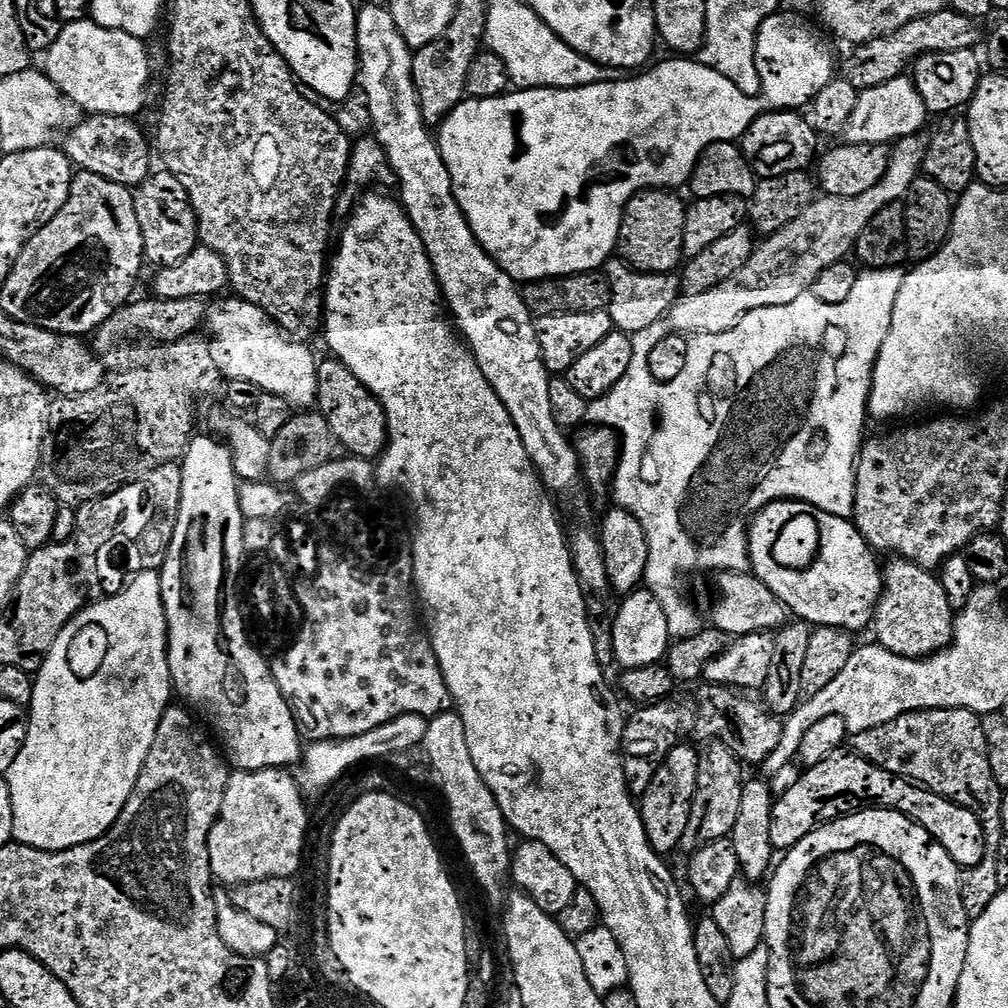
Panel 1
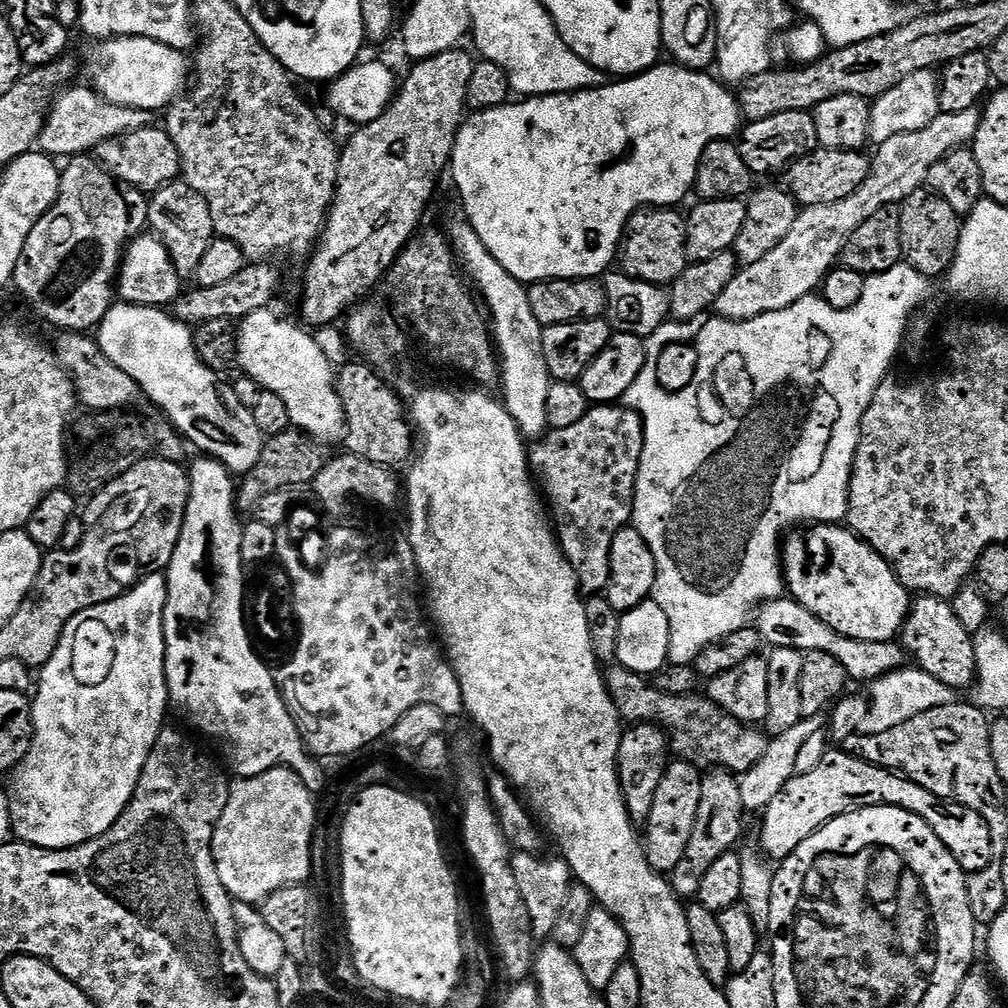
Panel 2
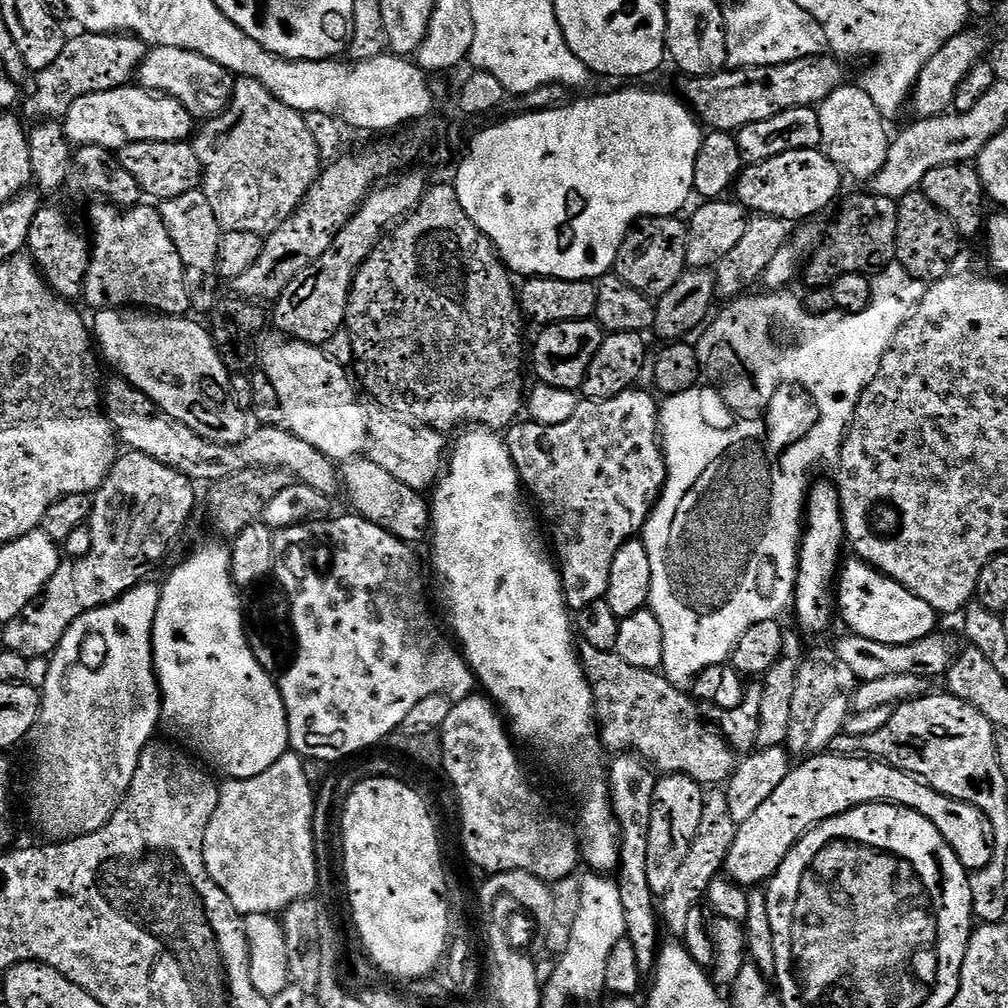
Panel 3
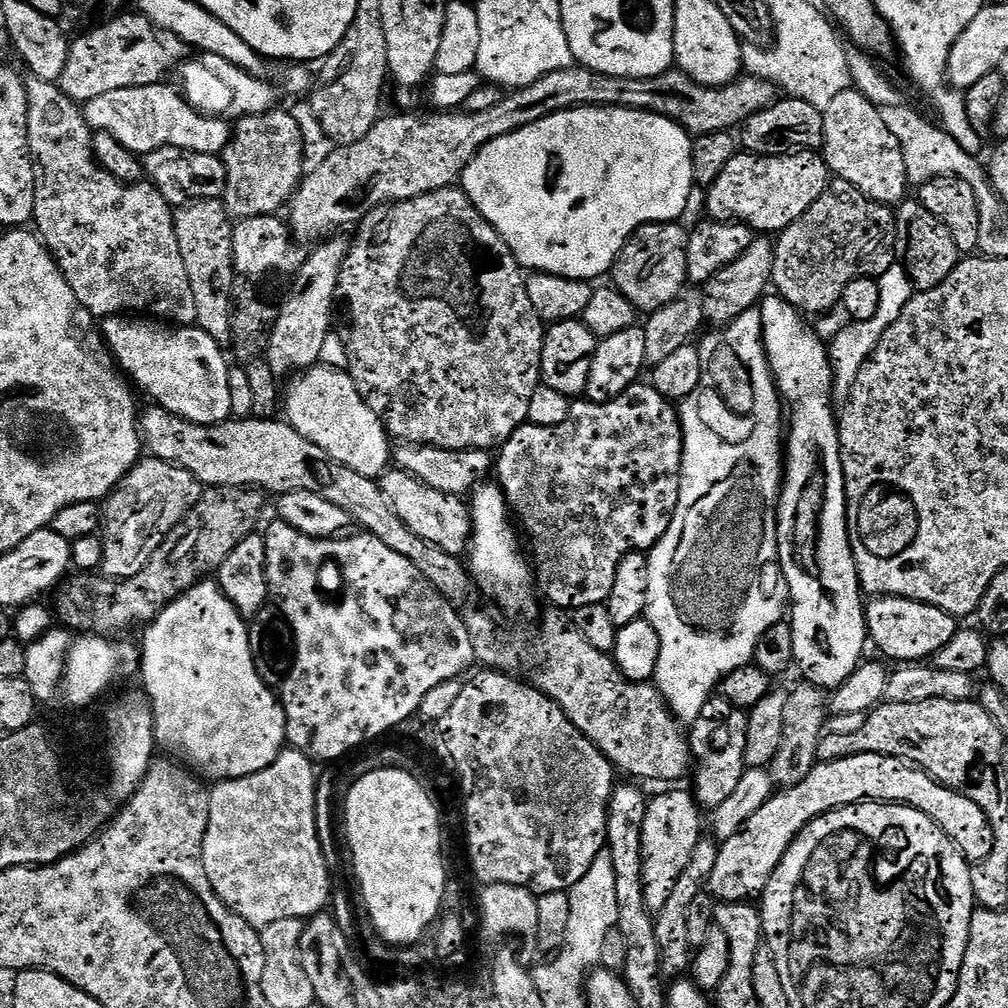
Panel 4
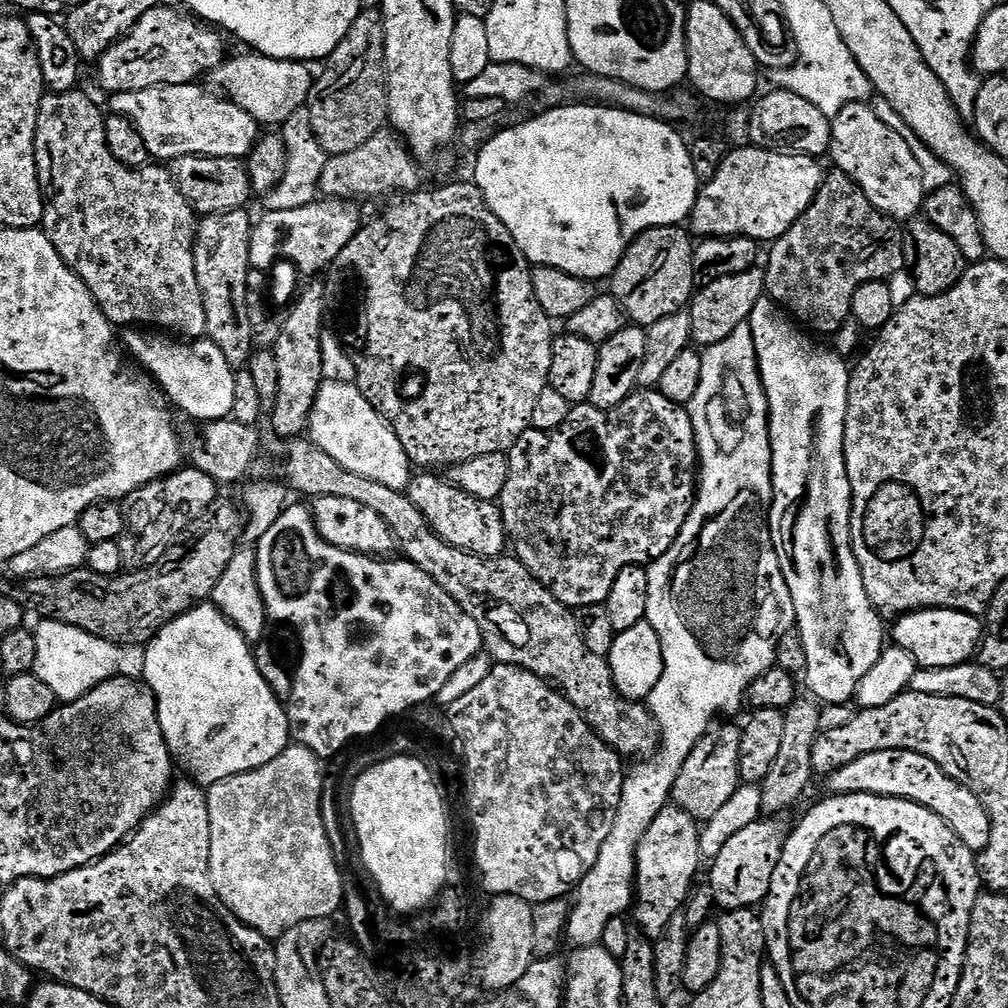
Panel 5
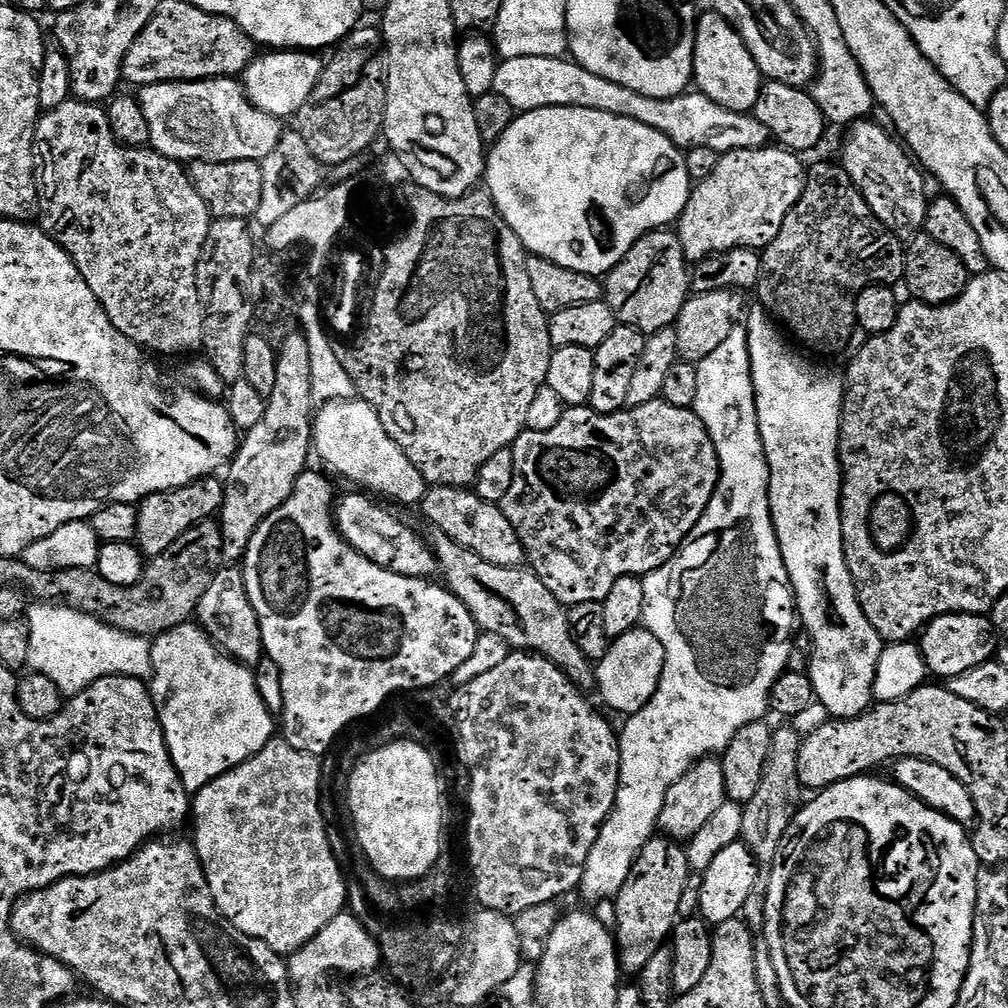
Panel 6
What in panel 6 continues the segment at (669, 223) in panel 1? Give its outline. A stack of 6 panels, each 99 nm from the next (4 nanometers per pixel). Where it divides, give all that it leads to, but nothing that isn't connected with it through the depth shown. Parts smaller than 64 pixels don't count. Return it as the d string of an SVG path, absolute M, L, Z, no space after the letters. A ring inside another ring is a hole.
M672 230L647 232L638 242L634 242L634 246L630 246L626 258L622 258L622 262L618 262L618 266L614 266L606 276L606 299L617 321L645 334L673 327L689 295L690 261L684 256L679 235Z

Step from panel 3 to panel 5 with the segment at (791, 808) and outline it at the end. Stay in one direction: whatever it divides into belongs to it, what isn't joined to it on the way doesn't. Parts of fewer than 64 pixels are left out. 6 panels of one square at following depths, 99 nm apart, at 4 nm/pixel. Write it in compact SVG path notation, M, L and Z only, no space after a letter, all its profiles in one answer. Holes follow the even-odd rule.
M878 750L874 753L862 754L854 762L834 769L827 777L828 792L838 796L850 794L874 794L875 796L893 796L899 800L909 800L923 808L929 808L966 846L971 852L986 850L990 842L990 814L986 814L986 806L978 802L964 785L960 785L938 762L918 754L914 750ZM759 818L744 830L739 830L738 834L734 834L722 846L717 856L710 860L712 869L706 876L707 884L712 887L712 898L717 909L755 909L763 905L789 831L790 824L784 818Z

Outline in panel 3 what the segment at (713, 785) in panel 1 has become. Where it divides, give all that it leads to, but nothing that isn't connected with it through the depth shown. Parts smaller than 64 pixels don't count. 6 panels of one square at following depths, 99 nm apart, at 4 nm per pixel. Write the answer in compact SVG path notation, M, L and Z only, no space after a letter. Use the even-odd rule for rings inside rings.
M712 790L705 795L702 806L702 819L698 826L698 834L694 834L694 842L690 842L690 850L686 859L674 877L670 890L659 901L658 915L666 929L667 935L672 938L682 938L686 934L686 921L690 910L698 906L707 897L710 882L714 882L721 875L724 859L730 854L730 846L734 846L736 824L730 814L730 805L724 790Z

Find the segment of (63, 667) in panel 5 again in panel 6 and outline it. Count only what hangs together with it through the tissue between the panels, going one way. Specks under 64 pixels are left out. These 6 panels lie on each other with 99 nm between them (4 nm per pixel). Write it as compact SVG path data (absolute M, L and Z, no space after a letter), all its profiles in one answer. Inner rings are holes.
M36 602L29 607L26 619L30 626L30 662L32 672L50 678L65 694L84 692L94 682L107 676L133 676L135 680L147 681L152 675L152 640L112 628L85 612L79 612L59 602Z

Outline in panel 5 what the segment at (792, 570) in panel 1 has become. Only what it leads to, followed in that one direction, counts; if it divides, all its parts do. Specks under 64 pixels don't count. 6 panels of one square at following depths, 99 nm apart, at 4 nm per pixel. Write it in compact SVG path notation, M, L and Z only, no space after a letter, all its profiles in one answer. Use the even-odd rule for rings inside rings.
M922 608L919 612L906 612L895 617L890 628L890 640L895 647L909 652L917 665L922 668L945 668L969 663L975 657L976 649L982 639L982 620L979 615L970 612L959 612L949 608Z

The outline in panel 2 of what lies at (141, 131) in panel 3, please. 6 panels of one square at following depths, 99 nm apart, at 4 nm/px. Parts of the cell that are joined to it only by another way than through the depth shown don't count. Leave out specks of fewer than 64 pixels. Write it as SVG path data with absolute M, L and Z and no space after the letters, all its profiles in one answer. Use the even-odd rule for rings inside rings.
M69 86L51 101L44 129L40 132L38 148L53 158L71 158L91 153L97 145L114 138L125 136L139 128L147 128L153 123L153 113L143 112L137 108L127 108L104 100L88 86L76 88Z

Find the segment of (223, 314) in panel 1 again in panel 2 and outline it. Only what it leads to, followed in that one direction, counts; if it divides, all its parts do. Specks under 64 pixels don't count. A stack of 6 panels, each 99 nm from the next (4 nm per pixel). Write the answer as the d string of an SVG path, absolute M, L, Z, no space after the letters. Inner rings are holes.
M272 310L244 317L238 324L240 333L234 336L239 367L263 391L278 394L286 402L293 429L313 440L339 441L344 434L344 411L336 394L336 372L318 350L315 335L296 324L279 320Z

